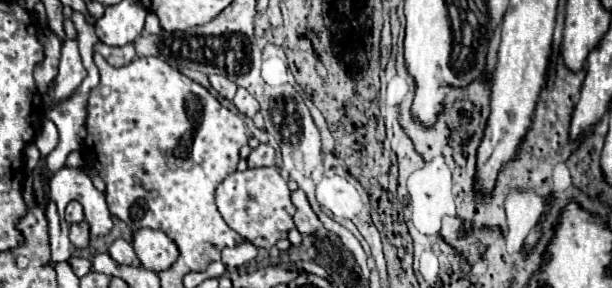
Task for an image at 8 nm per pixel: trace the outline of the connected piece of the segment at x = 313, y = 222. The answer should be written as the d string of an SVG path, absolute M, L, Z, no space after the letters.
M294 190L290 194L290 200L292 204L296 206L296 214L294 214L294 224L298 228L298 232L302 236L308 236L308 234L314 234L322 228L322 222L318 220L318 216L314 214L314 210L310 208L308 200L306 200L306 194L302 190Z

